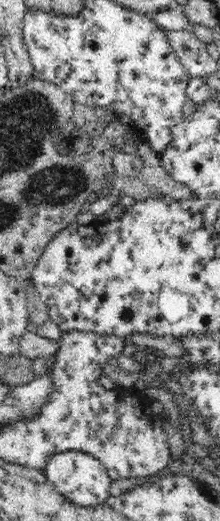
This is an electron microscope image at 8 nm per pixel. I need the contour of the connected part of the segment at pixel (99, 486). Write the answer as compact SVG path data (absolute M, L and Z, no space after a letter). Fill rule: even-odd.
M64 449L60 453L48 455L44 461L43 472L54 487L76 505L100 505L100 503L107 503L110 497L108 490L112 480L109 473L95 454L83 449Z

